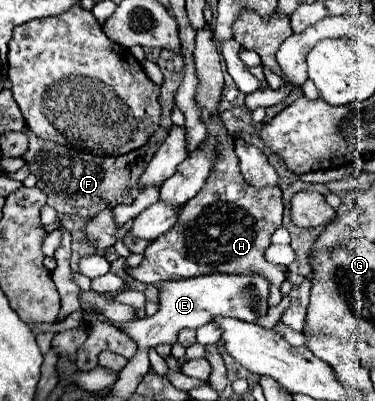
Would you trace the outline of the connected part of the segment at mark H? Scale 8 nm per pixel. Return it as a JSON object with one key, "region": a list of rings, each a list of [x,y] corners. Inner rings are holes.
{"region":[[[205,28],[199,30],[195,40],[197,40],[195,66],[201,80],[197,90],[197,102],[203,108],[203,118],[207,124],[207,140],[216,147],[217,166],[213,168],[201,192],[185,204],[185,208],[179,214],[179,222],[169,232],[153,240],[153,244],[145,250],[145,260],[137,268],[131,268],[129,274],[141,282],[165,282],[165,280],[195,278],[213,272],[219,274],[255,272],[271,280],[269,300],[281,300],[281,284],[285,280],[287,268],[271,264],[265,258],[265,250],[271,244],[271,236],[283,222],[281,190],[277,186],[257,190],[243,180],[233,140],[227,134],[223,122],[217,116],[213,116],[223,90],[221,56],[211,40],[209,30]]]}

